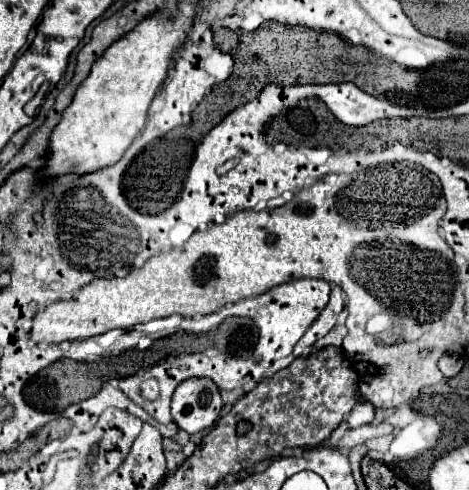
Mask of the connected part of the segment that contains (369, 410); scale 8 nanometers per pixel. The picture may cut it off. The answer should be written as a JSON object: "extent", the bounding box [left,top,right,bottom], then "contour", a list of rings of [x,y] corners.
{"extent":[346,401,375,428],"contour":[[[359,401],[346,417],[350,428],[367,425],[367,423],[371,423],[373,419],[375,419],[375,407],[373,407],[369,401]]]}

